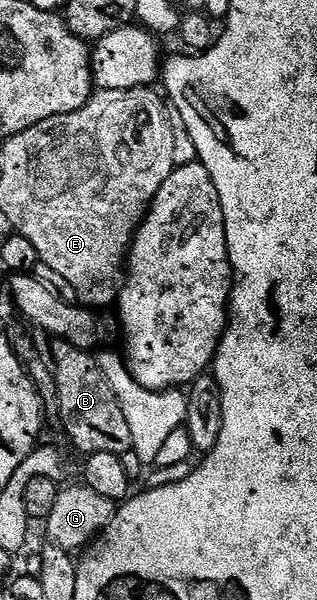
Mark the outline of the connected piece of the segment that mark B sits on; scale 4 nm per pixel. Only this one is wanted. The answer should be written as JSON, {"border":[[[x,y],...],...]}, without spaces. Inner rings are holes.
{"border":[[[56,340],[54,344],[51,353],[49,349],[49,357],[53,362],[57,383],[57,417],[58,420],[63,420],[63,429],[71,436],[72,443],[83,455],[101,451],[130,454],[133,434],[129,431],[129,422],[125,419],[125,411],[121,411],[121,403],[117,403],[117,395],[113,395],[113,387],[109,387],[107,374],[99,366],[98,360],[88,350],[68,341]]]}

